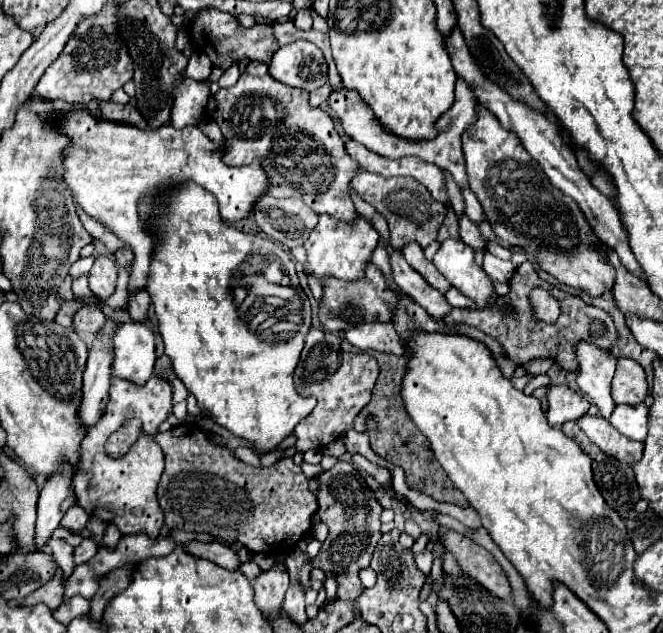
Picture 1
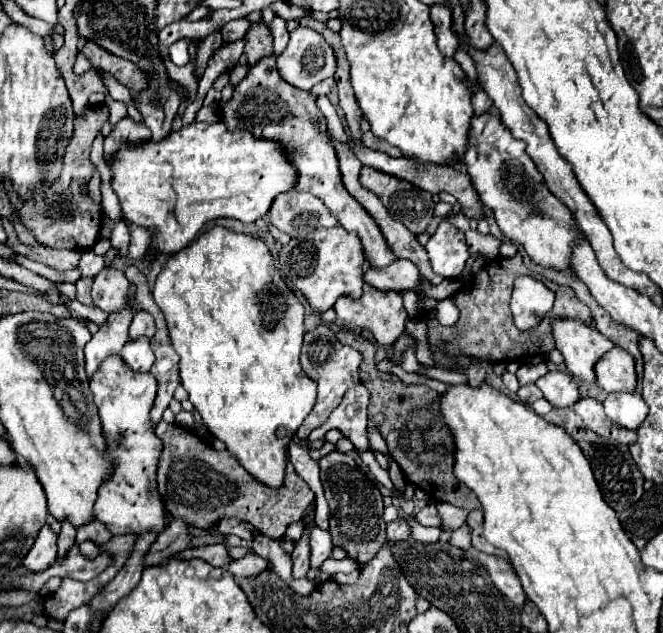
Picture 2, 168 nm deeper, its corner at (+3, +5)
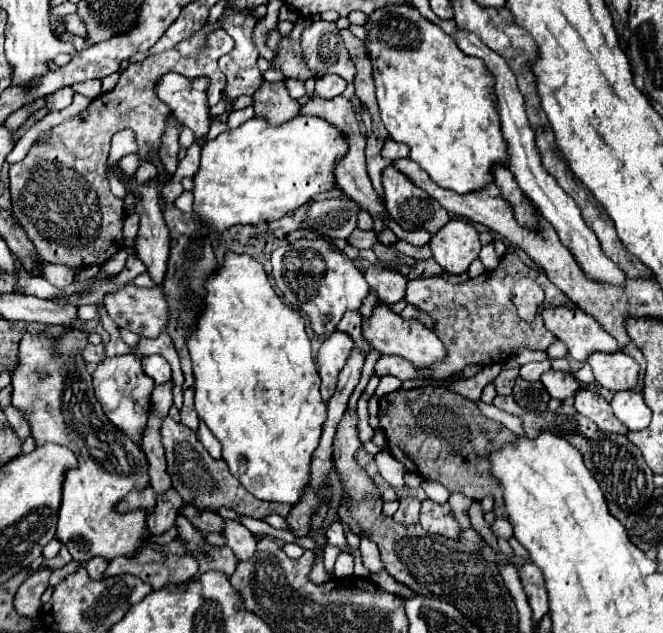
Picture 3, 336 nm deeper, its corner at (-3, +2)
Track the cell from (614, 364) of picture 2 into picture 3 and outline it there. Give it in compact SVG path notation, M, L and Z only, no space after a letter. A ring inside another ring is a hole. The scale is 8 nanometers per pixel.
M617 351L617 353L593 353L587 363L593 369L595 381L609 391L631 391L637 385L639 365L633 357Z

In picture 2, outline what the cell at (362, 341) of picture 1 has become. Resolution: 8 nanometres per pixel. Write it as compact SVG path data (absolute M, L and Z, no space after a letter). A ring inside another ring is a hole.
M407 350L407 352L403 354L403 364L401 364L401 368L407 370L407 372L415 372L415 374L421 374L421 372L423 372L423 370L421 370L421 364L417 362L413 350Z

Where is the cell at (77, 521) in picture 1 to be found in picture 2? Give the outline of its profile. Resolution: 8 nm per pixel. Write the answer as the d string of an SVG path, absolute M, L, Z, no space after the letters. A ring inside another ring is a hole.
M63 522L61 534L57 536L57 558L59 560L61 560L61 556L67 556L67 552L75 544L75 532L77 532L77 528L71 522Z

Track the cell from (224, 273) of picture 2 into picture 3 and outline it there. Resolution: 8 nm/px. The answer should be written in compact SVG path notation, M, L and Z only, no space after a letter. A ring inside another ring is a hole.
M227 251L225 253L225 259L223 263L219 265L219 269L207 277L207 283L205 283L205 297L203 297L203 309L195 321L195 325L189 327L191 333L187 333L187 349L189 349L189 355L191 355L191 361L193 361L193 375L195 375L195 409L197 409L197 415L199 419L211 429L211 433L221 441L223 445L223 459L227 461L229 465L229 471L239 479L239 483L243 483L243 487L247 487L247 491L251 491L251 495L263 499L263 501L279 501L279 503L291 503L295 505L301 497L301 491L303 487L309 483L307 479L307 471L309 471L309 463L311 463L311 451L315 451L317 443L319 443L319 435L321 435L321 425L323 425L323 419L327 415L327 407L321 399L321 393L319 393L319 385L321 385L321 379L317 375L317 369L315 369L315 363L313 363L313 353L311 353L311 341L307 337L307 331L305 331L305 321L303 317L293 311L291 307L287 307L279 297L277 293L273 291L271 283L269 283L269 277L263 269L263 265L259 261L255 261L251 255L243 253L243 255L237 255L233 251Z

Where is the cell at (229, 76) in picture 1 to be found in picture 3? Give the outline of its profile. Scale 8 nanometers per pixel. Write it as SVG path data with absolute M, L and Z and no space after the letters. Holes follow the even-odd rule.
M217 29L209 35L207 49L199 55L181 57L177 49L169 49L141 63L131 63L127 71L121 73L113 91L99 95L83 113L53 127L55 139L51 139L51 143L31 147L27 159L11 165L13 217L27 231L41 259L69 267L91 267L103 265L123 247L123 199L111 193L105 177L111 137L125 127L133 129L139 143L139 157L147 161L147 147L159 147L165 119L171 113L171 109L153 95L155 75L163 75L163 71L175 71L189 79L207 75L211 79L207 97L213 107L225 91L225 79L217 67L217 59L231 51L231 47L233 39L223 29Z

